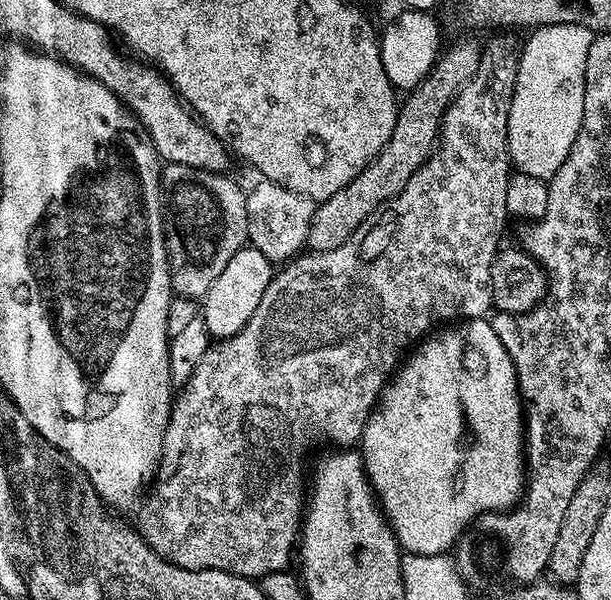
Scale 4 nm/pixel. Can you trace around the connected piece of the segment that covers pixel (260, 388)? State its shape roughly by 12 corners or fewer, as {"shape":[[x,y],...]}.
{"shape":[[518,45],[179,390],[138,533],[282,573],[311,441],[493,308]]}

